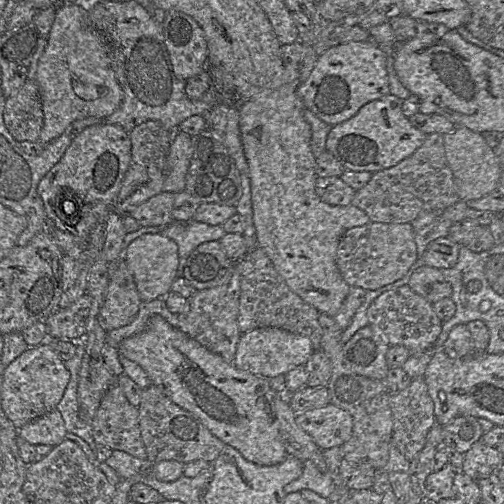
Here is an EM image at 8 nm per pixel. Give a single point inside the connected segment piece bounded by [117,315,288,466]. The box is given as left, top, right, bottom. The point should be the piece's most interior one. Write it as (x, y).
(234, 405)

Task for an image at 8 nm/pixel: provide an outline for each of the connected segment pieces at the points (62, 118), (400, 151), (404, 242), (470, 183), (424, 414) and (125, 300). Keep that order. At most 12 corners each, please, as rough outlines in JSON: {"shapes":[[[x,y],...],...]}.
{"shapes":[[[57,5],[34,80],[44,145],[122,101],[111,43]],[[390,93],[331,127],[344,170],[375,173],[426,137]],[[369,223],[341,237],[337,268],[376,290],[417,259],[410,223]],[[455,127],[444,149],[460,200],[497,190],[502,165],[481,133]],[[424,378],[390,394],[392,442],[411,461],[437,423]],[[124,260],[114,264],[97,315],[109,332],[130,324],[141,299]]]}

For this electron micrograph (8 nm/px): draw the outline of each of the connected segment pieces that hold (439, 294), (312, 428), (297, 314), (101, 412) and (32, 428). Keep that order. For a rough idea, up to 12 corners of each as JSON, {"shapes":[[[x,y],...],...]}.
{"shapes":[[[417,268],[407,285],[430,303],[450,298],[441,269]],[[331,402],[296,413],[321,450],[341,447],[352,416]],[[265,252],[238,260],[241,334],[278,327],[320,349],[320,312]],[[117,379],[90,426],[98,445],[147,459],[139,409]],[[53,410],[18,429],[36,445],[55,447],[67,430]]]}

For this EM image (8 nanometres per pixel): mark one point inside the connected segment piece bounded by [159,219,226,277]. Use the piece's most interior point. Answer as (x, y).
(187, 235)

